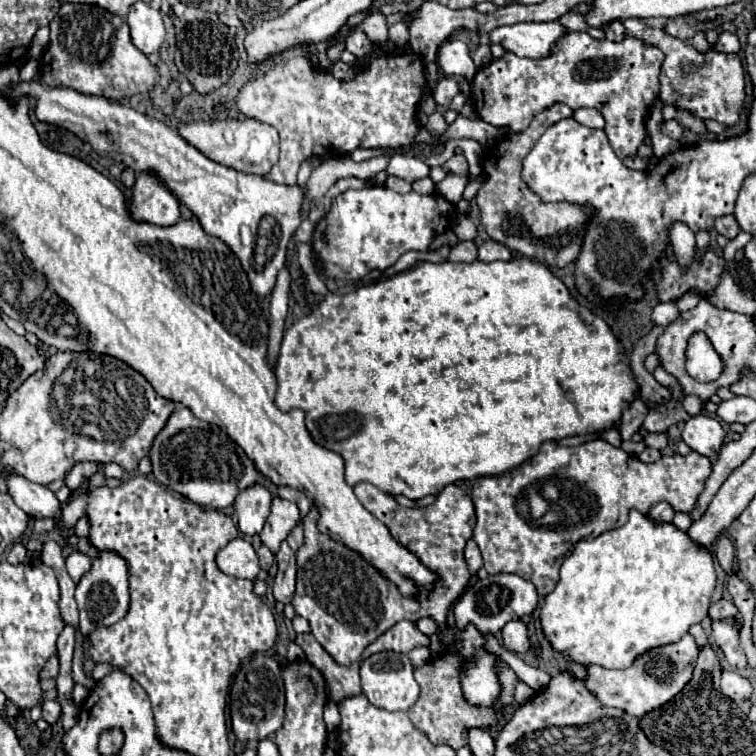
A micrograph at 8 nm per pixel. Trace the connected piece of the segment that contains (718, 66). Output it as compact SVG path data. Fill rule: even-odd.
M639 18L621 20L625 30L631 32L633 38L639 38L645 46L657 46L663 54L663 68L661 68L661 94L663 102L671 102L679 108L689 110L691 114L699 116L701 120L717 120L721 124L733 126L739 120L739 110L745 98L745 72L737 54L721 54L721 52L705 52L699 54L695 48L679 38L669 36L663 28L651 28Z

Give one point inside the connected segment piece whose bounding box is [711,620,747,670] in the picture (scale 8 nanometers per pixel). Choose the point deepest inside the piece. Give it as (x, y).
(726, 636)

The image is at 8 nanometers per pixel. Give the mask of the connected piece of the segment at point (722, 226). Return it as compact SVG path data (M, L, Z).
M721 216L719 220L715 220L715 230L717 230L717 234L721 234L729 240L733 240L739 234L739 226L733 216Z

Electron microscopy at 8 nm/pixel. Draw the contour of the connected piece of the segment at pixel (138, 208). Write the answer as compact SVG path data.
M139 174L133 186L133 198L129 204L131 218L135 222L147 222L155 226L173 226L181 218L179 200L151 174Z

